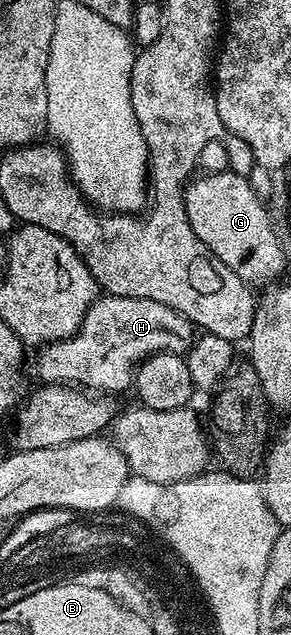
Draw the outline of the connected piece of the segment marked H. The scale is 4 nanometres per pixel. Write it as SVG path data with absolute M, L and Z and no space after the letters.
M102 294L87 309L81 327L69 339L58 343L46 343L36 352L37 375L45 385L80 385L93 393L117 393L130 390L135 379L135 368L142 359L169 351L184 356L195 338L193 322L159 301L147 301L143 297L119 297Z

